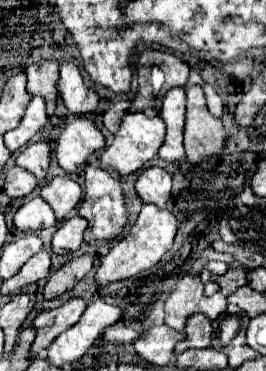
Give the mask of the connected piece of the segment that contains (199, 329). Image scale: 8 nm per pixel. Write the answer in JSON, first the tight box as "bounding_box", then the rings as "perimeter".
{"bounding_box":[174,313,212,355],"perimeter":[[[200,313],[188,317],[184,333],[186,333],[186,339],[180,341],[180,343],[176,345],[176,349],[174,349],[176,355],[180,355],[180,353],[184,353],[184,351],[188,351],[188,349],[206,349],[206,347],[210,347],[212,327],[210,327],[208,317],[200,315]]]}

